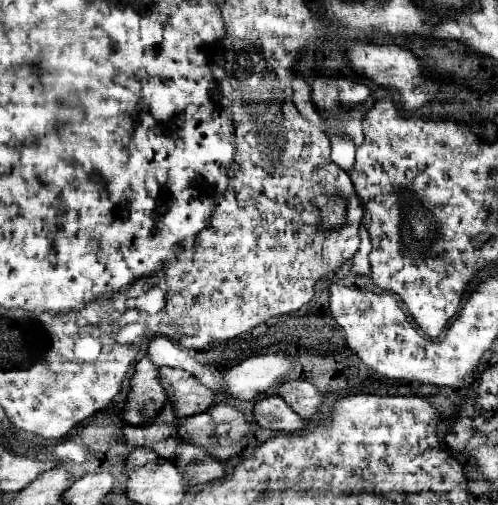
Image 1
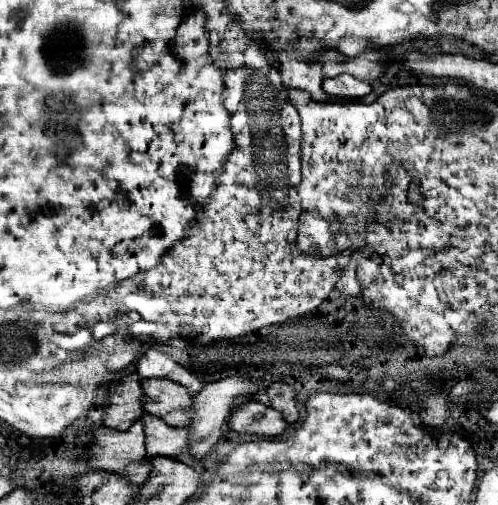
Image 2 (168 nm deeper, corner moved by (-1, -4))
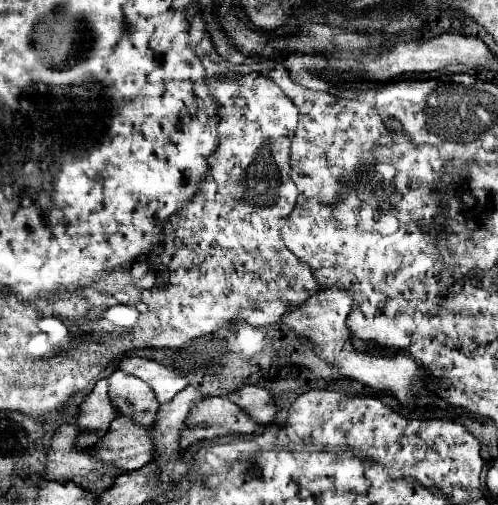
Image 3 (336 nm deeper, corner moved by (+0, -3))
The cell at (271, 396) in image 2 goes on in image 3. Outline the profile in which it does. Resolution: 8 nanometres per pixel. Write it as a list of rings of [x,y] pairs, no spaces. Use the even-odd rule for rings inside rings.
[[[245,385],[229,395],[233,403],[237,403],[241,409],[247,409],[255,421],[267,425],[275,421],[275,395],[259,385]]]

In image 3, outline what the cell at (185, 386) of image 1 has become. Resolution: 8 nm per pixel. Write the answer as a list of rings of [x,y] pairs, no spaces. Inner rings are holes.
[[[115,369],[107,381],[111,401],[121,415],[129,415],[145,427],[151,427],[157,421],[159,401],[155,391],[145,381],[133,375],[125,375],[121,369]]]

